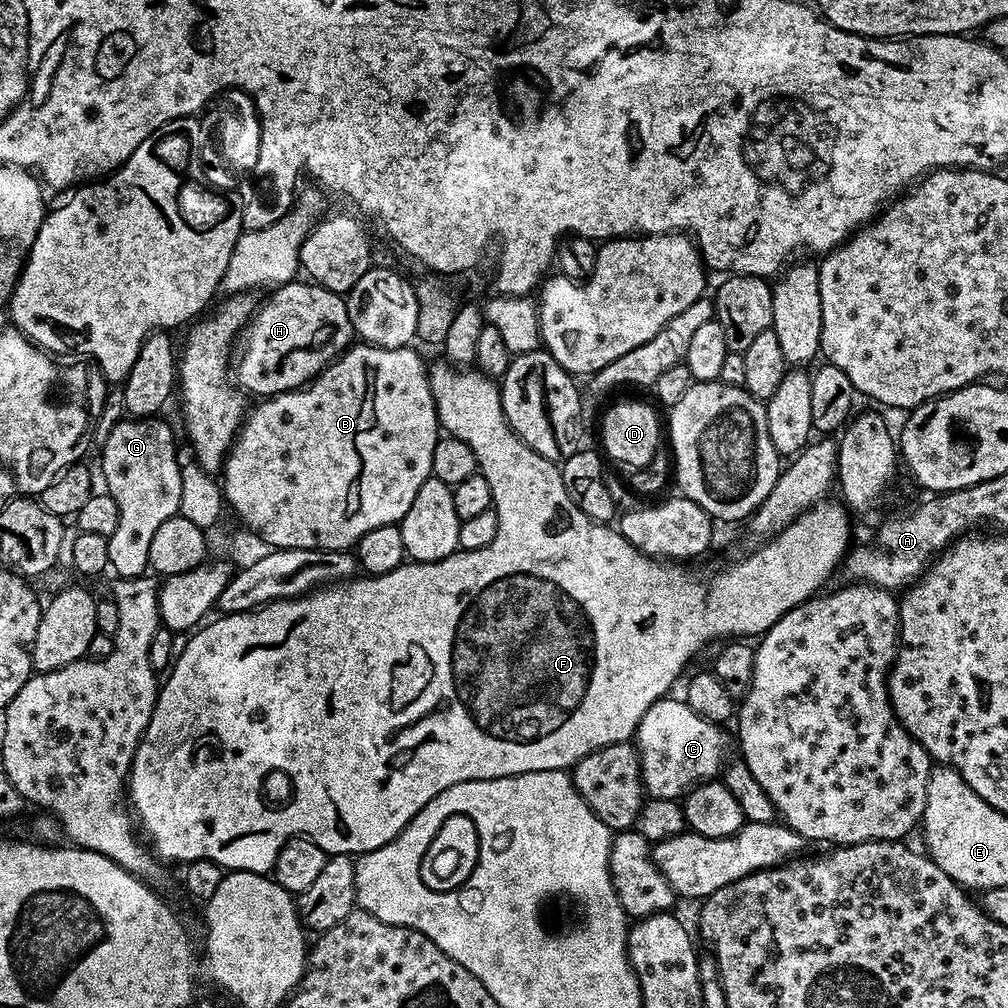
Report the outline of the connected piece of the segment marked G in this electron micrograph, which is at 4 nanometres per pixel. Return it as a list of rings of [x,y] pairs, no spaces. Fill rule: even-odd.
[[[123,418],[108,432],[100,448],[103,487],[118,502],[118,530],[108,537],[110,568],[120,578],[142,576],[149,571],[148,555],[154,530],[180,510],[182,460],[176,457],[176,436],[162,418]]]

